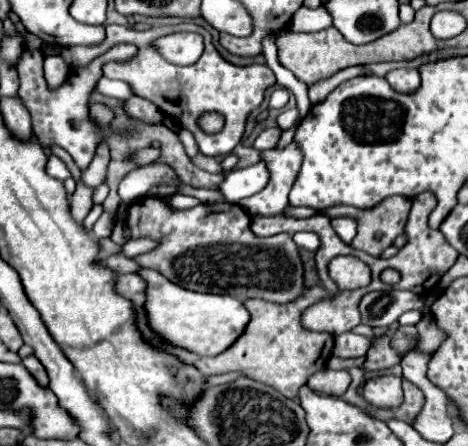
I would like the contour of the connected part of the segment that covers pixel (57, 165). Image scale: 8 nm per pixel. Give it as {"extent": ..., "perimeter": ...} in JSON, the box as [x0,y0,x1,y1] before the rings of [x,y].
{"extent":[46,155,70,181],"perimeter":[[[54,155],[48,159],[46,171],[48,171],[48,175],[52,175],[52,177],[56,177],[56,179],[60,179],[60,181],[64,181],[66,177],[70,177],[70,171],[68,171],[68,167],[64,165],[64,161],[58,159],[58,157],[54,157]]]}

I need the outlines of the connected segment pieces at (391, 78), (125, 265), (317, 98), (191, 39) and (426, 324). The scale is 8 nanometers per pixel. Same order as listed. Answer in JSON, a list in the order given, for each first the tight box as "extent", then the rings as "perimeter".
[{"extent":[386,69,420,93],"perimeter":[[[394,69],[386,73],[386,81],[400,93],[410,93],[418,89],[420,85],[420,75],[416,69]]]},{"extent":[102,253,142,273],"perimeter":[[[120,253],[120,255],[112,255],[112,257],[104,257],[102,263],[104,263],[106,267],[114,269],[116,273],[130,273],[130,271],[132,271],[132,273],[138,273],[138,271],[142,269],[140,265],[136,265],[136,261],[124,257],[122,253]]]},{"extent":[308,65,366,103],"perimeter":[[[358,65],[358,67],[346,67],[346,69],[338,71],[338,73],[334,73],[332,77],[318,81],[318,83],[312,85],[310,91],[308,91],[310,101],[312,101],[312,103],[320,103],[320,101],[324,101],[324,99],[328,97],[328,93],[334,91],[340,83],[344,83],[344,81],[356,77],[356,75],[364,75],[364,73],[366,73],[366,67],[362,67],[362,65]]]},{"extent":[156,33,202,65],"perimeter":[[[174,33],[174,35],[166,35],[160,37],[156,43],[158,51],[172,63],[176,65],[192,65],[200,55],[202,55],[202,37],[198,33]]]},{"extent":[416,313,446,353],"perimeter":[[[426,313],[420,323],[416,325],[418,333],[420,333],[420,343],[418,343],[418,351],[424,351],[424,353],[434,353],[440,343],[446,339],[446,333],[436,325],[434,317],[430,313]]]}]

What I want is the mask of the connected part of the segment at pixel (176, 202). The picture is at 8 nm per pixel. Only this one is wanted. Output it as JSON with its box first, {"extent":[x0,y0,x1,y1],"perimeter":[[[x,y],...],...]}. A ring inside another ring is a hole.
{"extent":[168,193,200,211],"perimeter":[[[176,193],[168,199],[168,205],[174,209],[174,211],[184,211],[184,209],[192,209],[196,205],[200,205],[200,201],[196,201],[194,197],[188,197],[188,195],[182,195],[182,193]]]}

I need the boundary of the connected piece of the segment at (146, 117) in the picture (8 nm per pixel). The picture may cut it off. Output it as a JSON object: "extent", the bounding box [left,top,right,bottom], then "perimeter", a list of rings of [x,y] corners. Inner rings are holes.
{"extent":[126,95,162,123],"perimeter":[[[136,95],[126,101],[126,111],[130,113],[132,119],[140,119],[140,121],[148,121],[148,123],[162,121],[160,109],[156,109],[156,105],[152,105],[148,99],[140,99]]]}

